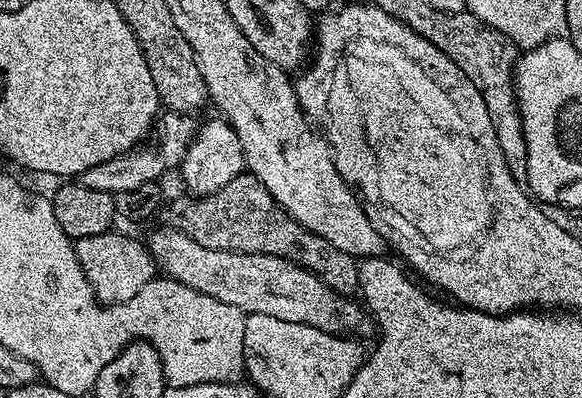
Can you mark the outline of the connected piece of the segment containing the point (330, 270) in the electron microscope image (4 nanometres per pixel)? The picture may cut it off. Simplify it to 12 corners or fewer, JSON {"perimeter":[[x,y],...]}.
{"perimeter":[[255,176],[165,209],[200,246],[272,254],[358,292],[355,257],[287,214]]}

